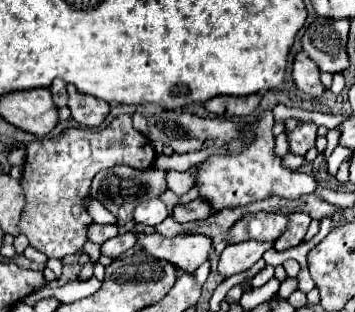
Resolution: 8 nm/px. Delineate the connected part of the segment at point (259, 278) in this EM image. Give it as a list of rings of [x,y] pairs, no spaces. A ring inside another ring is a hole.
[[[265,266],[261,272],[257,272],[253,276],[253,280],[245,280],[243,284],[255,284],[255,288],[257,288],[257,286],[263,286],[271,276],[273,276],[273,266]]]

